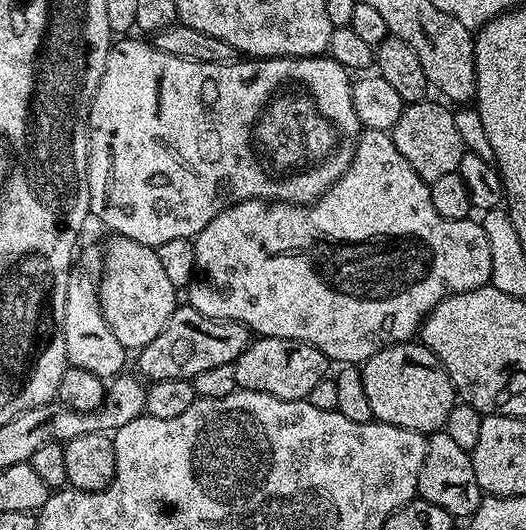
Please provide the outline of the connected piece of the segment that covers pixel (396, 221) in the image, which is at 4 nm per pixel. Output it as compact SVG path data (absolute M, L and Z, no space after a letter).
M365 129L359 135L358 142L354 146L354 157L348 166L348 170L344 170L344 174L335 182L319 200L315 200L313 204L284 204L281 202L271 202L269 200L245 200L239 204L233 204L231 208L224 209L220 214L216 214L216 218L212 218L212 222L208 222L208 226L204 226L204 230L200 230L200 234L193 237L194 249L196 250L196 266L194 271L196 278L190 281L188 289L189 307L195 308L200 314L204 314L208 318L216 318L217 320L231 320L232 322L240 322L244 327L250 329L251 333L258 336L275 336L276 338L292 338L300 342L308 342L312 346L316 346L316 350L320 350L326 355L327 361L337 363L342 366L358 366L365 362L368 358L372 358L372 354L376 354L380 350L384 350L390 344L404 344L411 339L410 336L419 331L422 321L425 320L427 314L431 312L441 300L448 298L452 294L460 294L468 290L476 290L484 288L490 284L490 275L492 274L492 249L488 247L488 234L484 234L481 223L477 219L467 218L465 220L449 220L448 218L440 218L440 214L436 214L436 206L432 206L432 194L430 193L430 185L427 181L420 178L420 174L416 174L416 170L412 170L412 166L408 166L408 161L404 158L404 154L400 154L400 150L396 150L396 142L392 142L389 132L381 132L380 130Z

